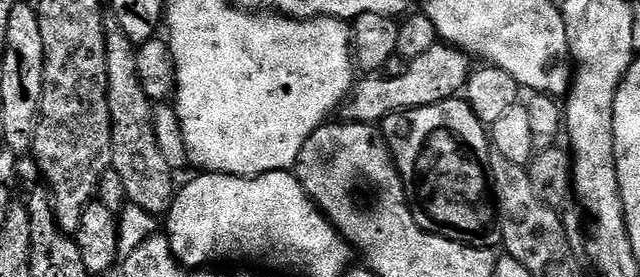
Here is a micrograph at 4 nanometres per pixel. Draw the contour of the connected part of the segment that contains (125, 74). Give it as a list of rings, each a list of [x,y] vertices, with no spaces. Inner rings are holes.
[[[116,16],[104,17],[105,45],[107,46],[107,102],[109,103],[109,122],[113,128],[111,154],[113,172],[121,179],[121,188],[130,205],[142,208],[157,218],[168,213],[173,204],[175,183],[169,160],[157,149],[157,132],[153,129],[151,102],[143,94],[137,69],[135,45],[119,26]]]

